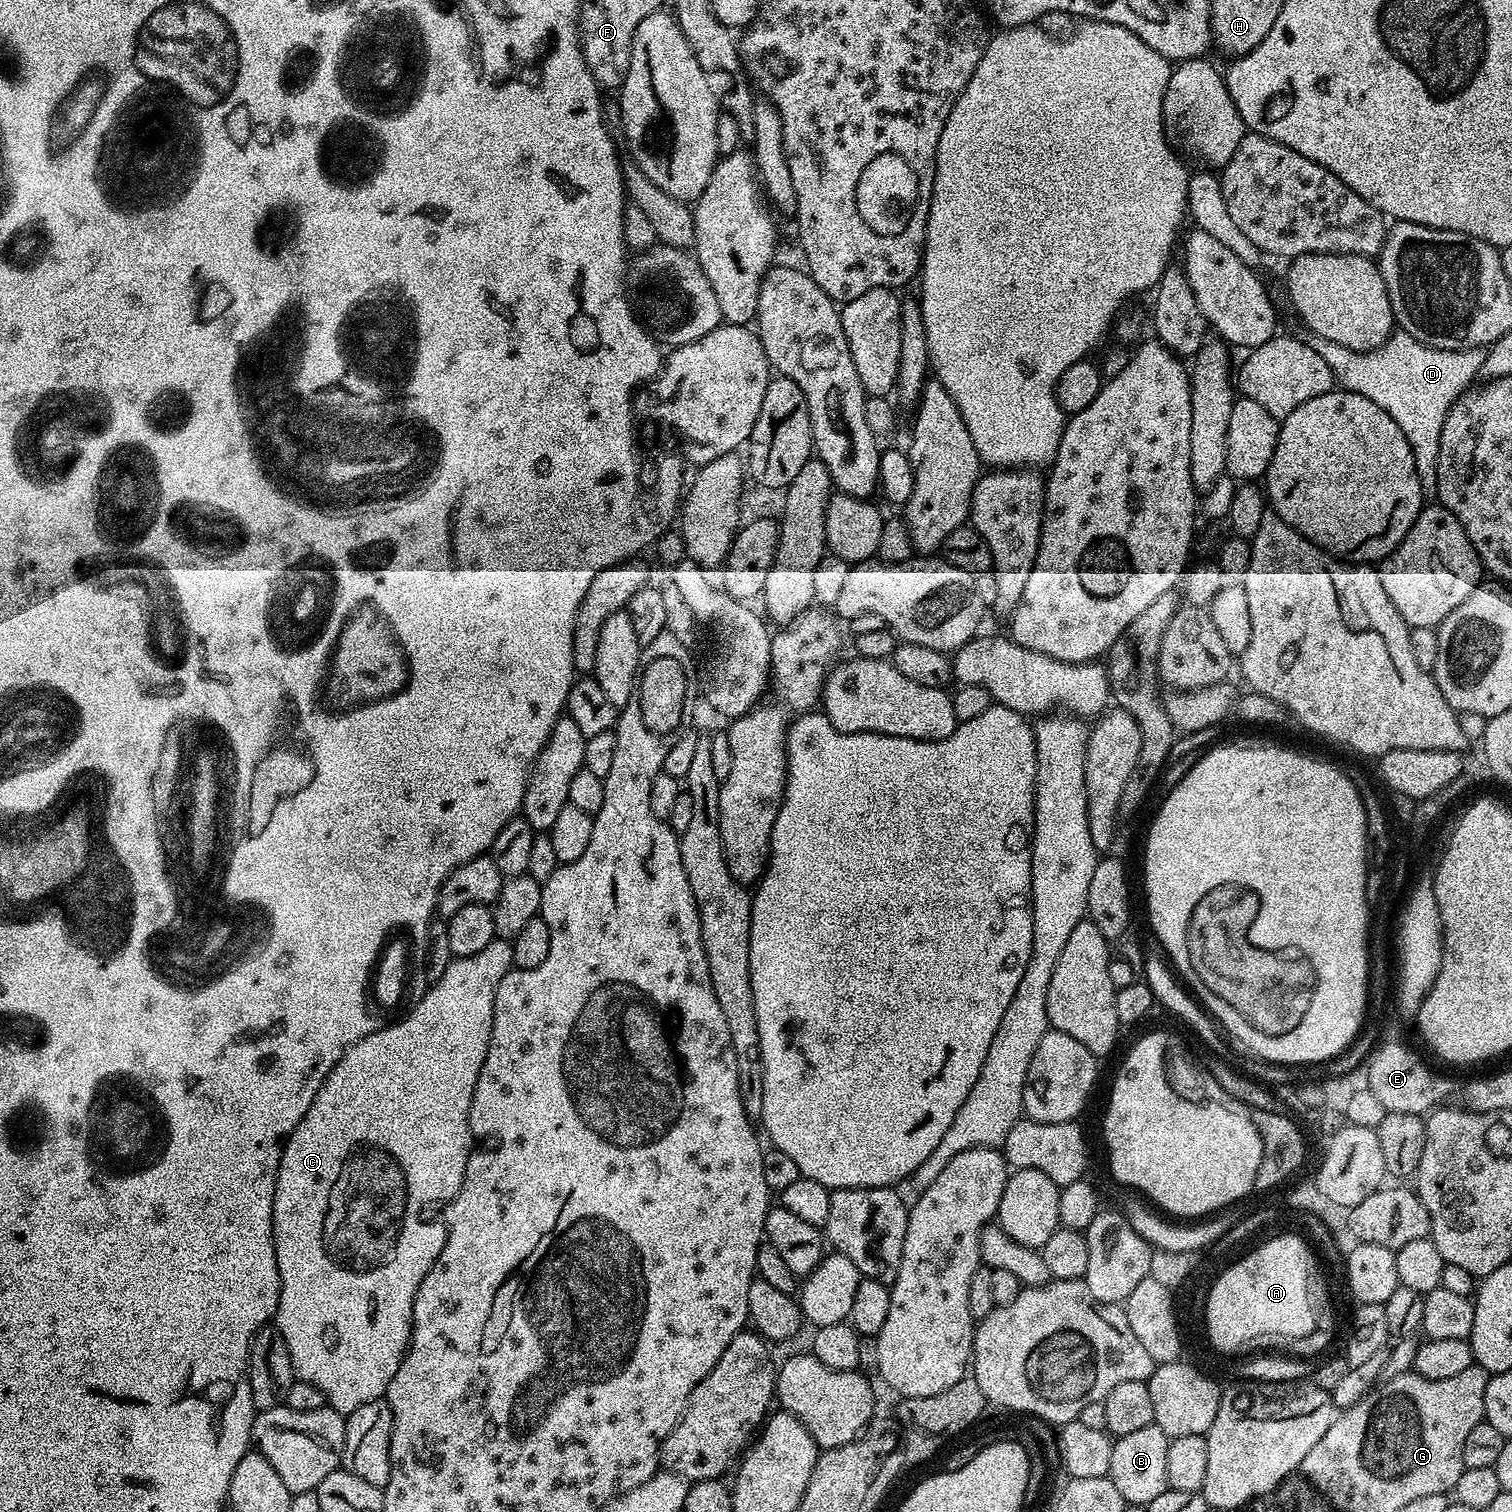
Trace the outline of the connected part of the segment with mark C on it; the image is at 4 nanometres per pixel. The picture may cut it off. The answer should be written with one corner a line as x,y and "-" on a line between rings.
499,938
492,940
490,946
486,946
486,950
478,954
457,956
451,960
442,978
435,980
424,995
417,999
411,1012
387,1028
366,1034
366,1038
354,1042
354,1046
344,1051
334,1070
322,1082
318,1094
314,1094
310,1110
306,1110
302,1122
298,1122
298,1126
289,1134
280,1149
272,1215
272,1241
280,1271
280,1301
276,1307
274,1327
282,1334
282,1338
286,1338
286,1350
290,1350
290,1362
296,1371
296,1379
318,1386
327,1407
345,1418
358,1410
358,1406
366,1406
366,1402
379,1400
387,1393
390,1378
398,1374
398,1366
408,1350
408,1341
412,1338
412,1307
418,1294
418,1286
422,1286
422,1278
426,1278
430,1266
434,1266
438,1254
442,1254
442,1246
448,1233
447,1227
435,1228
434,1225
427,1224
420,1215
424,1208
438,1203
439,1200
453,1200
462,1186
468,1154
474,1144
468,1121
470,1102
474,1098
474,1086
478,1082
478,1074
482,1070
482,1062
486,1058
490,1042
494,994
498,990
498,982
502,982
502,978
506,978
506,974
513,967
512,945

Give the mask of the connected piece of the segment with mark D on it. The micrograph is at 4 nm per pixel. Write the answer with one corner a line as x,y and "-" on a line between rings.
1403,330
1393,331
1381,348
1369,352
1355,352
1309,331
1303,333
1302,339
1308,343
1310,350
1318,350
1341,389
1370,398
1370,402
1382,406
1382,410
1398,422
1402,434
1406,434
1406,442
1410,442
1414,450
1414,466
1418,470
1422,490
1425,494
1435,493
1438,446
1442,442
1446,414
1452,409
1452,403
1473,387
1472,379
1480,376
1485,349
1431,348

